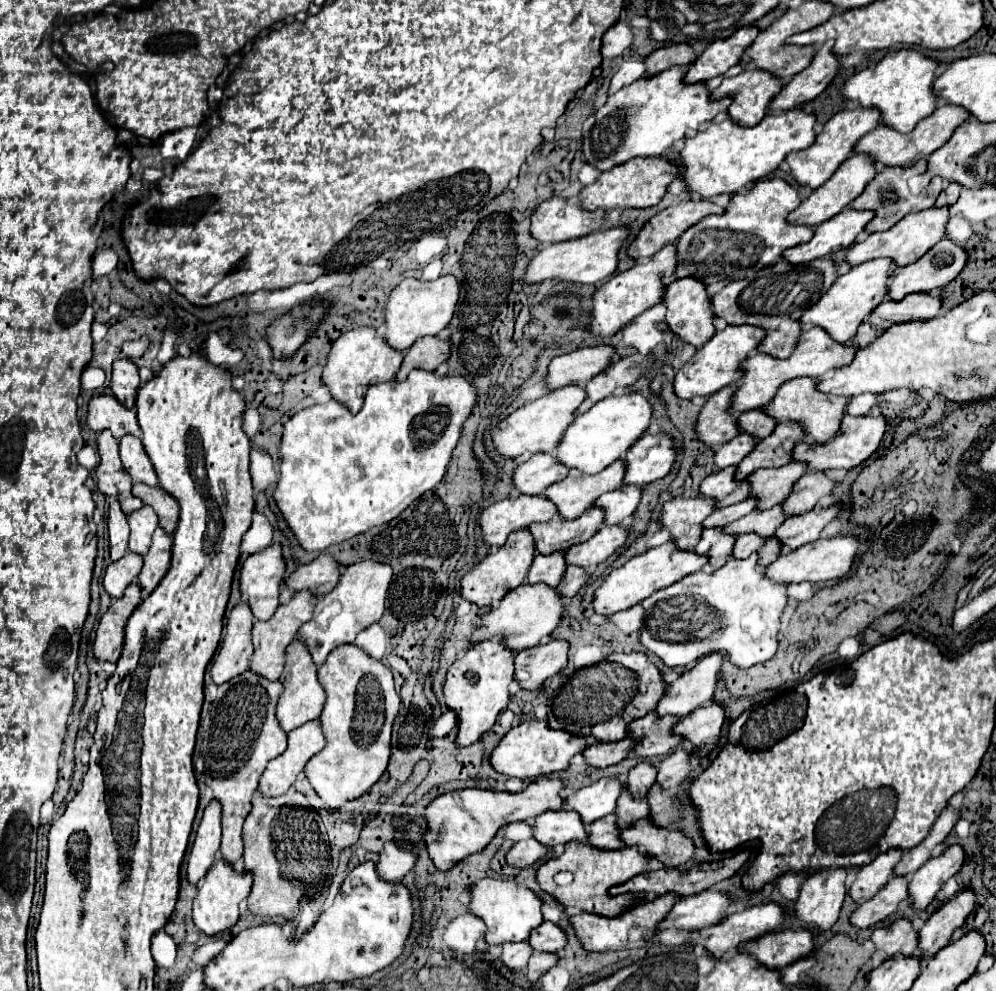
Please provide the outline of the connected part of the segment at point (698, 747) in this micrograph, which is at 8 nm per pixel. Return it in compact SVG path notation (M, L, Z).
M709 704L685 716L675 726L675 732L693 744L693 752L697 752L697 756L707 756L721 742L723 722L725 708L719 704Z

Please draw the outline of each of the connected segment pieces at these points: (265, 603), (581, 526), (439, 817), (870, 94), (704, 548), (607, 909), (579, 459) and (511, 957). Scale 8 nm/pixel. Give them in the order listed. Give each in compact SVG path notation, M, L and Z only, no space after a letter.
M269 544L261 552L251 554L241 568L241 594L251 604L253 616L257 620L269 620L279 606L279 588L285 582L285 558L281 544Z
M593 506L575 520L553 518L549 522L531 524L529 530L537 540L537 552L551 554L557 550L569 550L573 544L589 540L603 526L603 520L605 520L605 512Z
M537 778L523 792L517 792L517 794L465 788L465 790L455 790L455 792L449 792L449 794L443 794L443 796L435 798L429 804L427 814L425 814L427 824L429 824L427 846L429 846L429 856L431 856L433 864L439 870L449 870L453 864L467 858L469 854L483 850L503 824L517 822L517 820L527 820L527 818L533 818L533 816L541 816L541 812L549 812L549 810L561 810L563 804L565 804L565 798L561 796L561 792L563 792L563 780L559 780L559 778Z
M917 48L889 50L879 64L853 74L841 88L841 94L845 100L857 100L861 106L877 106L881 110L883 124L899 132L909 132L909 128L937 108L937 96L933 96L937 68L939 62L931 56L925 56Z
M717 526L717 528L707 528L701 536L701 542L693 548L697 554L705 554L709 556L709 566L713 570L721 568L733 552L733 544L735 544L737 536L729 536L725 532L725 528Z
M585 842L567 844L565 852L557 858L547 860L537 870L537 880L541 890L555 896L563 906L575 906L591 914L599 916L617 916L621 914L631 902L639 904L641 896L609 896L609 888L631 880L637 874L649 870L649 862L653 858L641 856L637 848L621 848L621 850L603 850L603 848L589 848Z
M625 392L621 396L609 396L597 402L589 412L577 416L565 436L561 438L557 460L569 468L579 468L585 474L597 474L611 462L625 456L625 452L635 444L649 428L653 410L649 400L641 392Z
M519 942L519 944L503 944L501 960L515 970L523 970L525 964L529 962L529 956L533 954L533 948L529 948L529 942Z

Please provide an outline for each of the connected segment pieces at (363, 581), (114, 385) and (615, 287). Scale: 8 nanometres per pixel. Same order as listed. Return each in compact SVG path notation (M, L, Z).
M361 560L357 564L347 566L335 590L331 590L327 596L323 596L323 600L317 602L313 618L307 624L303 624L303 628L299 630L299 636L301 638L305 636L305 642L317 666L325 662L325 658L333 648L341 644L351 644L361 630L365 630L367 626L371 626L381 618L391 580L393 580L393 568L389 564Z
M131 360L113 362L113 378L111 378L109 388L125 408L135 406L135 396L137 396L139 384L141 384L141 380L137 374L137 366Z
M669 244L663 250L659 250L653 258L647 262L641 262L617 276L613 276L609 282L605 282L595 294L593 294L593 316L591 316L591 332L595 336L611 336L621 326L629 324L633 318L643 314L649 306L659 304L665 296L665 278L673 276L673 268L677 268L677 246Z

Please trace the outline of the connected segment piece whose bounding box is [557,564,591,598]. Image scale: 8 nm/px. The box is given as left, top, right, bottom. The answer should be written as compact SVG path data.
M573 564L567 568L567 574L565 574L565 580L557 586L557 590L567 596L567 598L573 598L587 582L591 580L591 574L585 570L585 568L575 568Z

